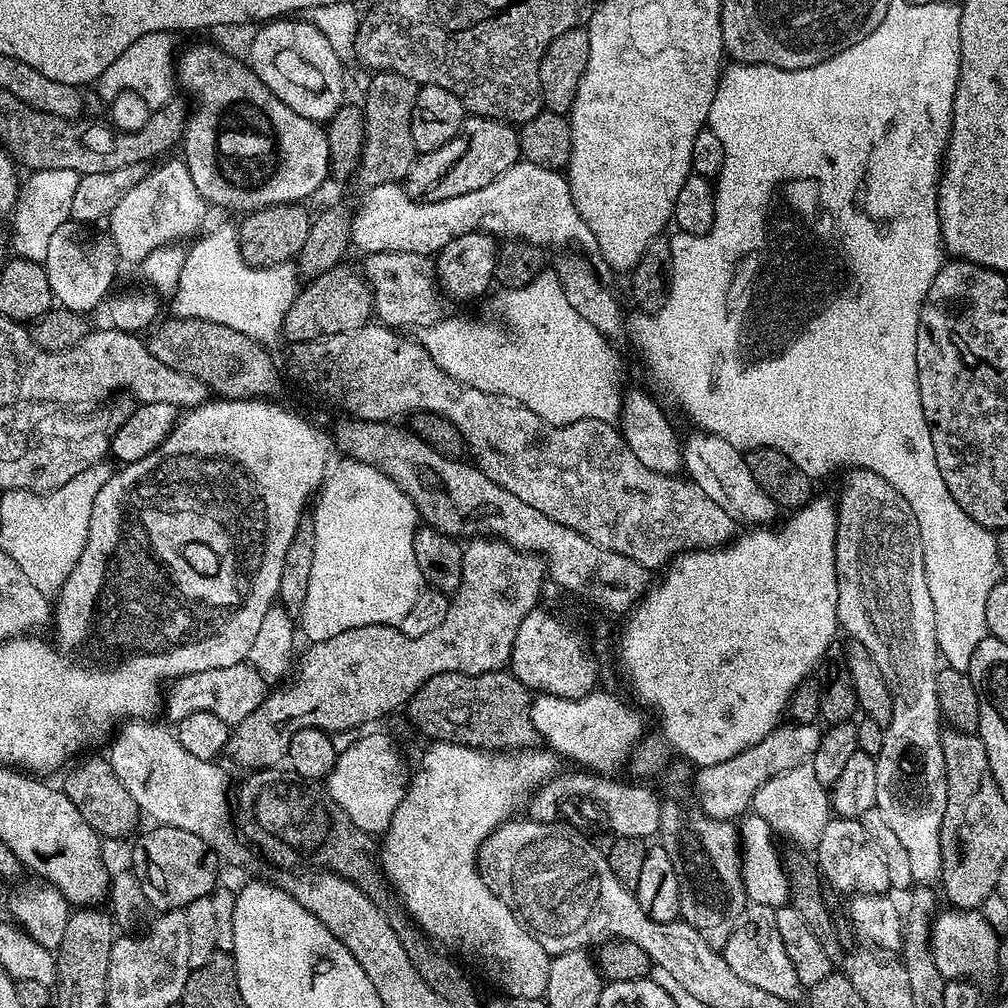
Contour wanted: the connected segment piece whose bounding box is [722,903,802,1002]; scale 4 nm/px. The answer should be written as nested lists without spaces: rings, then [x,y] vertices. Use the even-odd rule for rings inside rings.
[[[749,903],[740,921],[734,926],[730,938],[724,943],[722,955],[726,966],[750,982],[753,986],[766,990],[766,994],[774,994],[774,998],[785,1002],[801,999],[802,985],[798,982],[798,974],[794,970],[794,962],[786,955],[786,946],[782,946],[782,938],[778,935],[776,909],[761,904]]]

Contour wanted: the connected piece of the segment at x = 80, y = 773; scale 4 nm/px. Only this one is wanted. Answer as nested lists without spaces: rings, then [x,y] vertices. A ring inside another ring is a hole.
[[[85,755],[83,759],[76,762],[81,762],[81,764],[73,763],[63,773],[65,776],[62,790],[68,795],[70,802],[78,806],[82,818],[86,818],[86,822],[90,822],[92,829],[105,841],[120,840],[128,835],[131,837],[137,831],[136,823],[142,820],[140,807],[134,802],[134,798],[130,798],[130,790],[126,790],[122,782],[118,782],[114,770],[108,765],[103,755],[87,756]]]

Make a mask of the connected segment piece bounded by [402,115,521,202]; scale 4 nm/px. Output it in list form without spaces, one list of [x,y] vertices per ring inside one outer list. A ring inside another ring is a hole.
[[[469,115],[460,128],[460,133],[446,142],[446,146],[417,155],[402,187],[410,198],[438,202],[442,198],[452,198],[454,195],[482,189],[520,159],[520,138],[513,125],[485,116]]]

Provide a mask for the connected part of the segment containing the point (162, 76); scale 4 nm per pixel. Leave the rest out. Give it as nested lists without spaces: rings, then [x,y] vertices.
[[[155,32],[146,34],[134,42],[134,46],[126,46],[110,66],[95,81],[94,88],[100,91],[100,96],[105,102],[111,102],[123,92],[137,92],[149,109],[155,110],[164,107],[173,99],[174,89],[174,57],[177,55],[177,37],[170,32]]]

